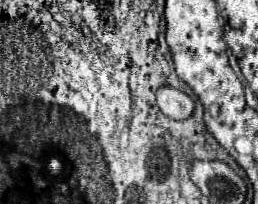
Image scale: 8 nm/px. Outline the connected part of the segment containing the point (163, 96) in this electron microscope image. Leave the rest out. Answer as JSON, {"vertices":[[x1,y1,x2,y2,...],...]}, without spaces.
{"vertices":[[160,86,156,90,156,102,158,102,158,108,162,110,162,114,166,114,168,118,174,118,174,120,184,120,194,110,194,102,184,92,180,92,172,86]]}

